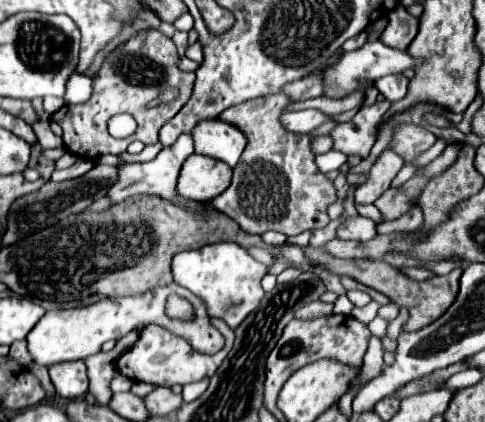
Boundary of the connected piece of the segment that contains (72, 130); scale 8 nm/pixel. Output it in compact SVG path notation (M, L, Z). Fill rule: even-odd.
M147 30L119 46L115 52L111 52L99 70L99 74L93 78L95 82L95 92L85 104L65 104L61 110L51 114L51 120L57 122L63 128L63 140L65 148L71 154L77 154L81 158L95 160L105 154L123 154L127 146L133 140L141 140L143 144L157 144L159 140L159 130L161 126L171 120L191 98L193 92L193 82L195 74L193 72L183 72L179 66L179 54L177 46L173 44L171 38L163 36L157 30ZM163 84L177 86L181 90L181 96L177 102L169 106L153 106L147 108L151 100L157 98L159 90ZM127 112L135 116L137 120L137 132L129 138L113 138L107 130L107 122L113 114Z

